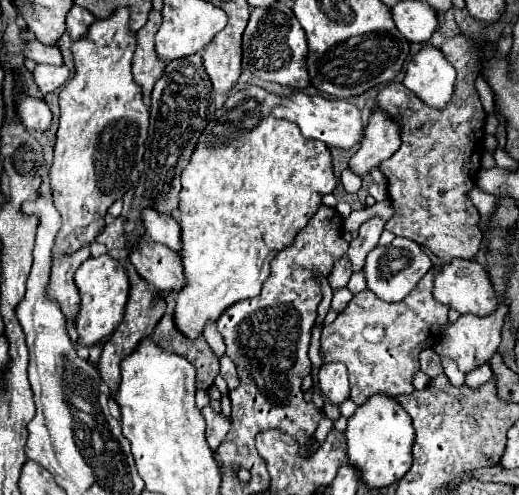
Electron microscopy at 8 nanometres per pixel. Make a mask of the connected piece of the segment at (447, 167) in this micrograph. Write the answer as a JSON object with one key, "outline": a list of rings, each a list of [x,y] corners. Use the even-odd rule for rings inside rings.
{"outline":[[[456,35],[442,45],[442,51],[456,69],[454,95],[442,111],[426,107],[422,99],[398,81],[392,81],[378,91],[376,107],[400,125],[402,137],[396,155],[384,161],[380,169],[388,177],[388,193],[396,211],[386,229],[416,241],[430,249],[440,261],[448,263],[450,259],[474,259],[482,243],[478,209],[468,193],[474,189],[476,175],[482,169],[486,113],[474,87],[480,71],[480,53],[472,47],[472,41],[464,35]],[[420,139],[428,139],[426,145]]]}

